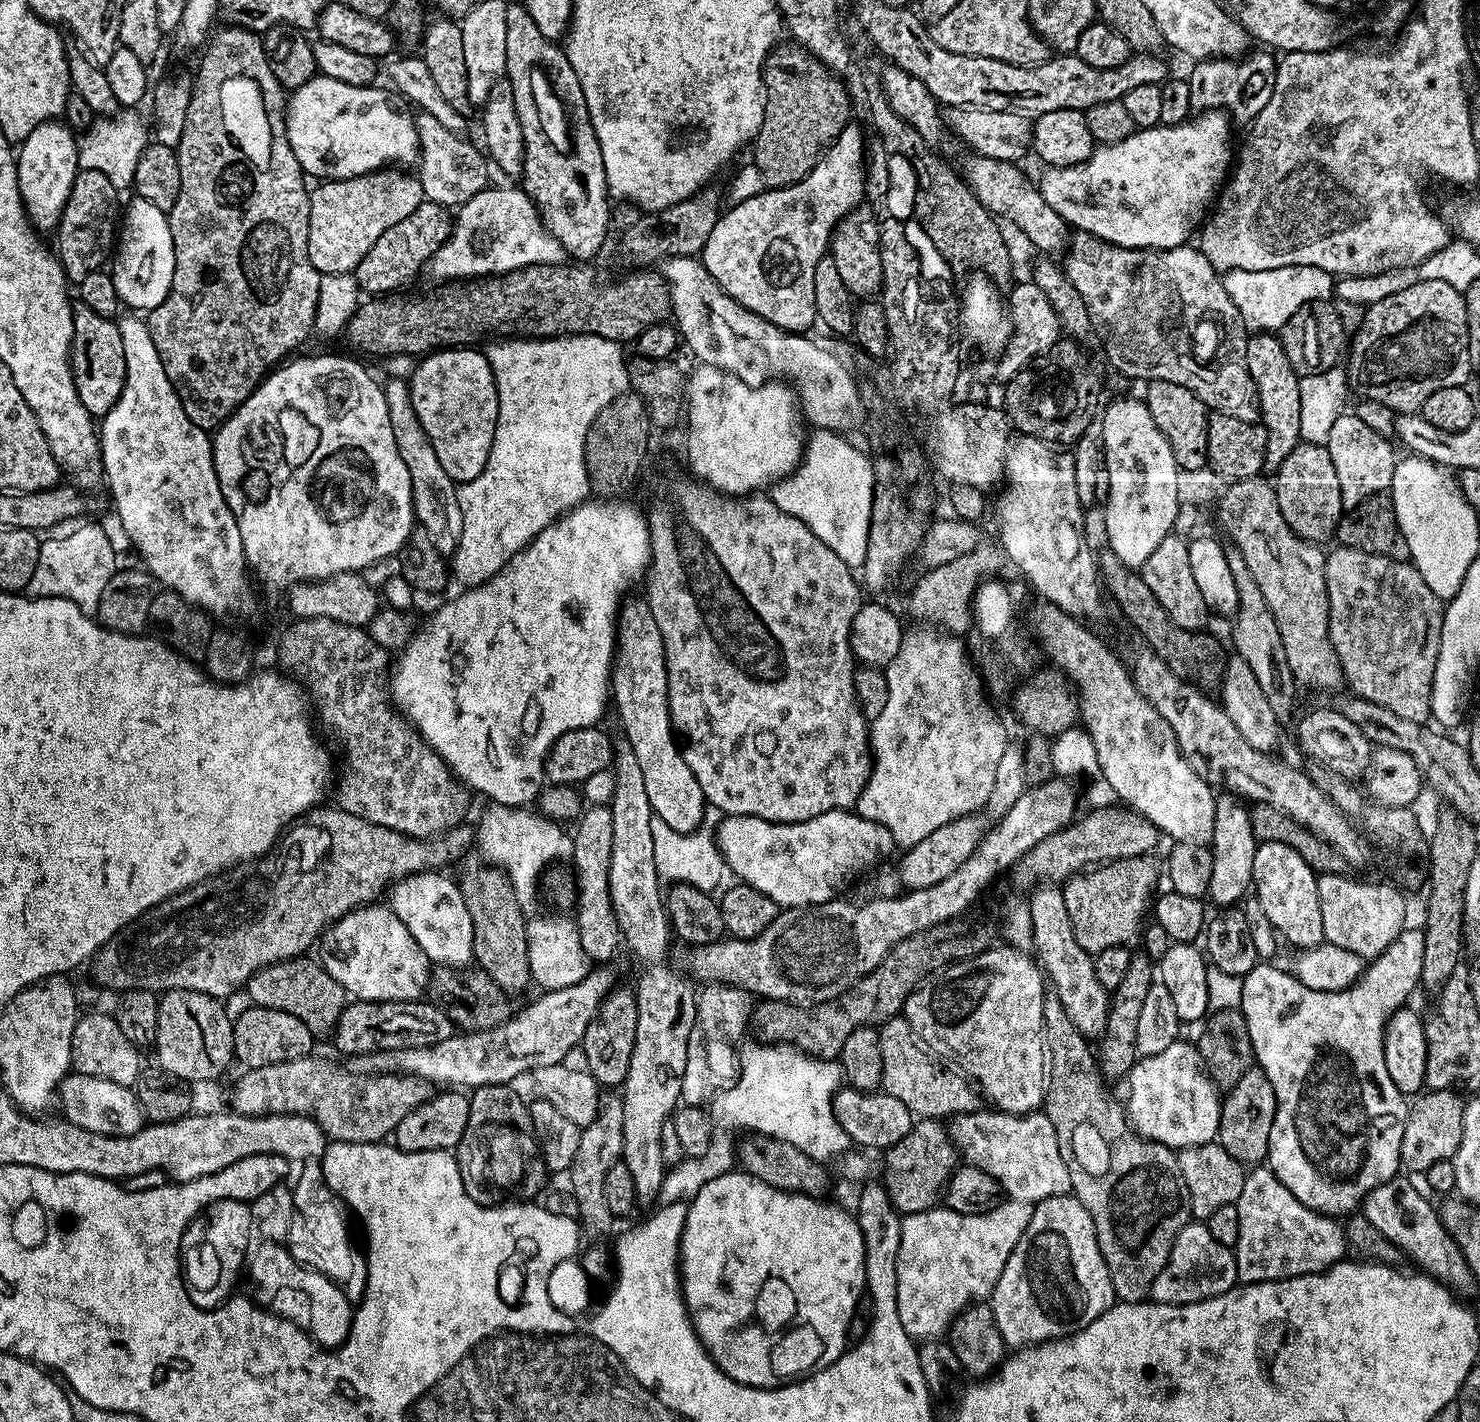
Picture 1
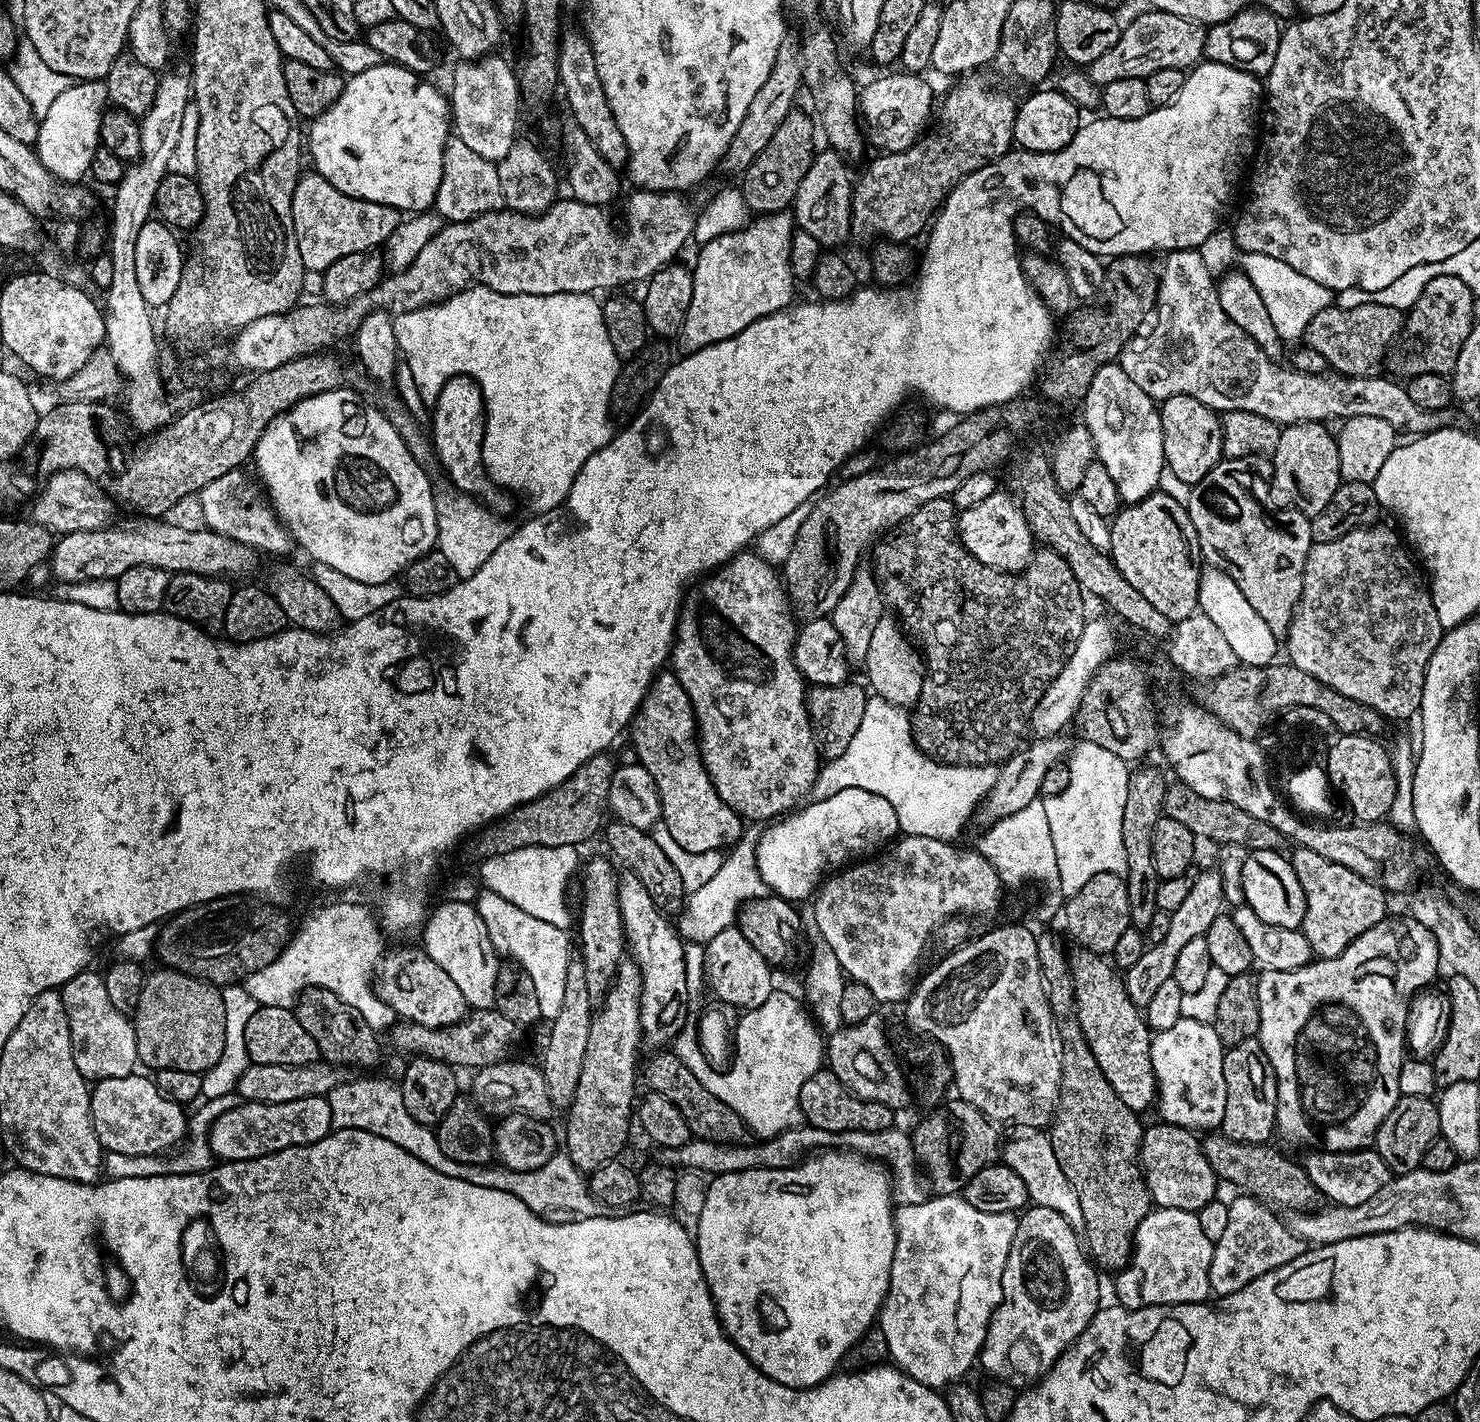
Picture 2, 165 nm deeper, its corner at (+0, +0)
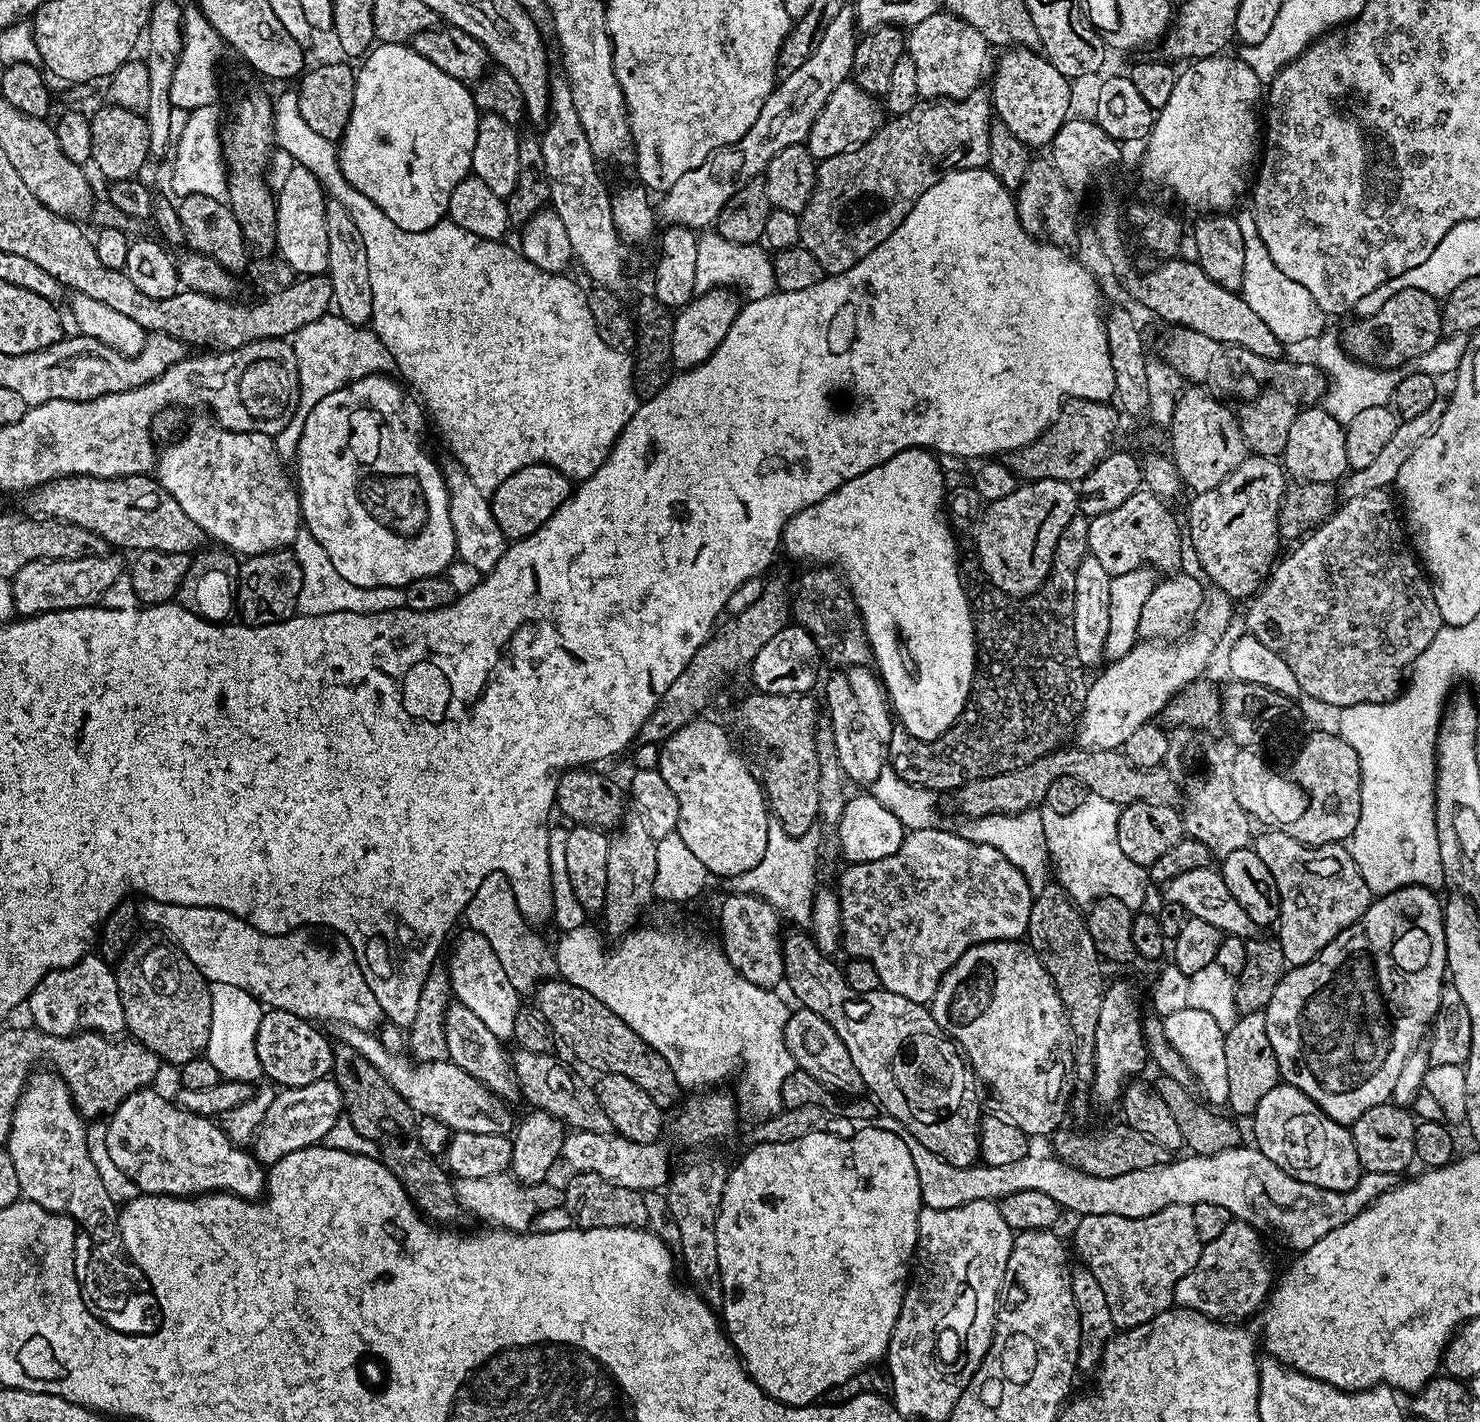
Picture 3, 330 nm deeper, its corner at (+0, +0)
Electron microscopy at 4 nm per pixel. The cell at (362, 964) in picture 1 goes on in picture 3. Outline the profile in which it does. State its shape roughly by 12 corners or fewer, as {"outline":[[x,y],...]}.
{"outline":[[466,1006],[444,1015],[448,1059],[505,1102],[509,1049]]}

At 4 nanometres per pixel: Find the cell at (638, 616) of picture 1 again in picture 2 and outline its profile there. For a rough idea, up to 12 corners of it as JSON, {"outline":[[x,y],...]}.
{"outline":[[675,672],[656,673],[630,725],[662,823],[694,854],[732,848]]}

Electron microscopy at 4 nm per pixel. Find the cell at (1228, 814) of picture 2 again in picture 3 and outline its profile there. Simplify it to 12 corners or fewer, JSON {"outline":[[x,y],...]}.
{"outline":[[1057,747],[955,793],[968,818],[1043,805],[1069,775],[1118,805],[1177,803],[1161,766],[1115,748]]}

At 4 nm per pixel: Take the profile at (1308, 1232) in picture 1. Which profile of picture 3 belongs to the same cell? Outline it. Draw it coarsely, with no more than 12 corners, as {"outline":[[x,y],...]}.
{"outline":[[1248,1221],[1201,1247],[1173,1301],[1217,1322],[1259,1309],[1274,1272]]}

